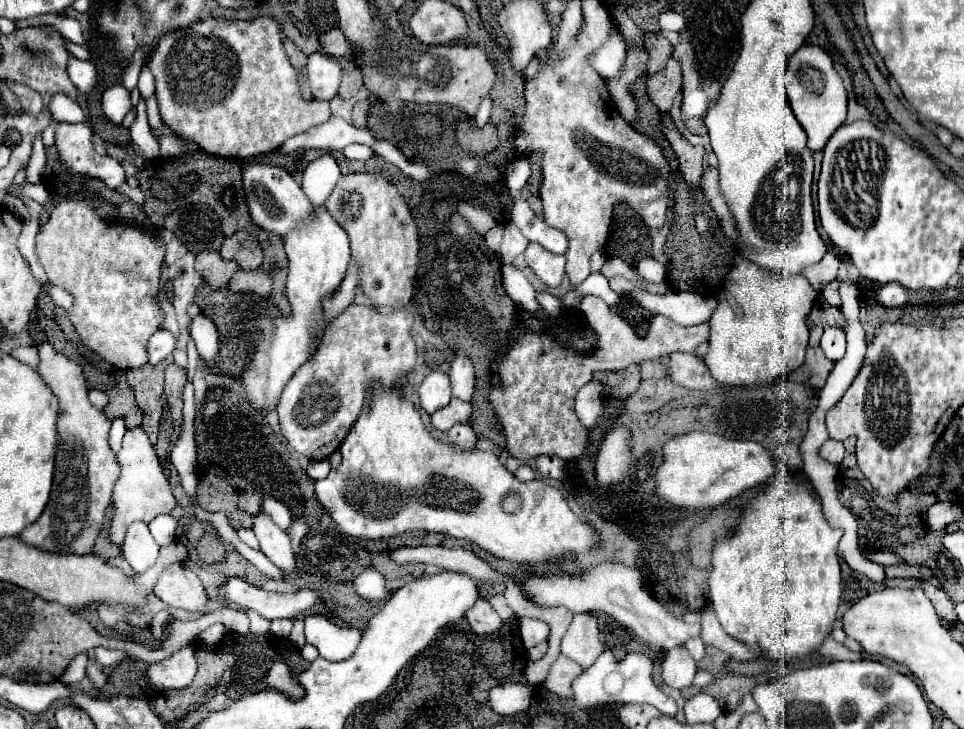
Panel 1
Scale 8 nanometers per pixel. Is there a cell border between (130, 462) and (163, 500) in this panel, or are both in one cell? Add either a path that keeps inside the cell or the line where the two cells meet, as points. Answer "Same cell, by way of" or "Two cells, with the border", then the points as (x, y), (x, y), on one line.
Same cell, by way of (146, 480)

